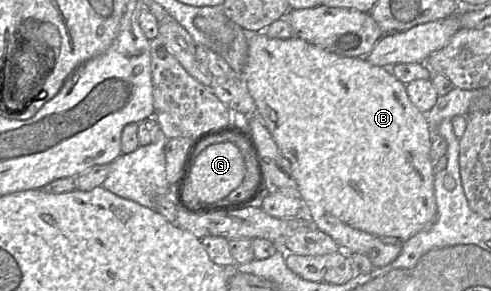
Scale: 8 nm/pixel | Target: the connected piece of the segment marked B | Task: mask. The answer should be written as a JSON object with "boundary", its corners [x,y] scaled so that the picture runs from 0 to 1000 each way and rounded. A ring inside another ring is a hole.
{"boundary":[[[525,110],[509,120],[501,220],[489,261],[517,340],[525,399],[552,457],[574,533],[591,557],[595,601],[619,701],[619,732],[644,784],[682,825],[692,859],[737,873],[756,897],[762,921],[780,918],[813,880],[829,825],[884,763],[890,704],[884,581],[876,540],[878,478],[868,395],[841,361],[829,326],[825,289],[813,278],[794,237],[758,223],[741,196],[686,189],[605,124],[560,134],[548,131],[538,110]]]}

